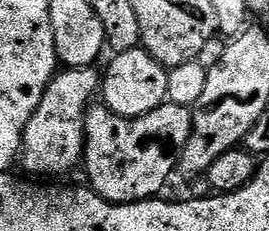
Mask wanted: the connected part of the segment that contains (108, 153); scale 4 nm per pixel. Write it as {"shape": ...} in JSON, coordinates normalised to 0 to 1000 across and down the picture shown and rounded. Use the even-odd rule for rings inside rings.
{"shape":[[[361,446],[349,450],[316,489],[316,671],[309,684],[309,732],[331,745],[327,797],[338,805],[346,831],[364,835],[387,870],[413,870],[424,887],[491,887],[502,870],[546,870],[587,848],[584,835],[613,797],[628,784],[628,762],[639,758],[643,732],[662,727],[665,701],[673,693],[673,658],[680,636],[695,636],[695,602],[710,602],[717,580],[717,472],[695,455],[636,455],[606,450],[591,459],[576,481],[561,481],[546,498],[528,506],[446,506],[428,498],[405,472],[394,472],[387,450]]]}

